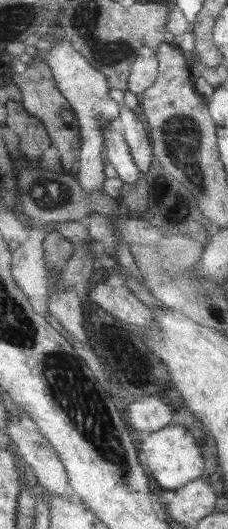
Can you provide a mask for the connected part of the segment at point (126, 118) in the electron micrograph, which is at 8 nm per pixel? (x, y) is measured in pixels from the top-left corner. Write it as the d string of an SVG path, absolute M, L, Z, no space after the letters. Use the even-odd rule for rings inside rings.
M121 104L118 120L123 124L123 134L137 169L141 173L147 173L151 164L156 161L147 124L143 120L139 121L133 110L124 104Z

